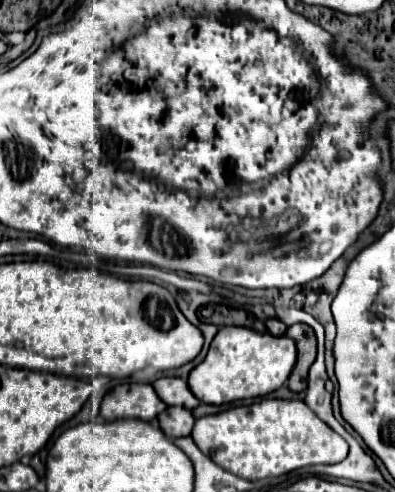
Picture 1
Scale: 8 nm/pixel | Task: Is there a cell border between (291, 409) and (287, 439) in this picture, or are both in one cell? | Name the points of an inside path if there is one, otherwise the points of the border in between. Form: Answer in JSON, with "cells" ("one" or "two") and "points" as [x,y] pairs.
{"cells":"one","points":[[284,414],[288,438]]}

